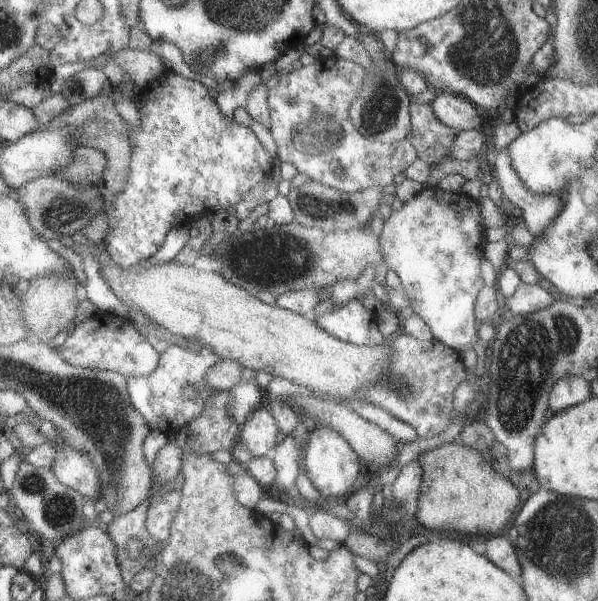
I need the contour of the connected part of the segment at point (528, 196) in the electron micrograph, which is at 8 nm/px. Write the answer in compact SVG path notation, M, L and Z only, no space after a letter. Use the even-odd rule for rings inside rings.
M506 148L502 152L497 153L496 162L492 167L491 175L489 176L502 190L502 198L508 204L511 209L518 211L519 219L526 224L526 227L536 240L542 240L544 238L544 232L546 232L546 226L552 224L552 220L556 218L560 210L564 210L564 196L562 194L533 194L524 186L524 182L520 181L520 178L516 175L516 172L512 169L512 162L506 154Z

